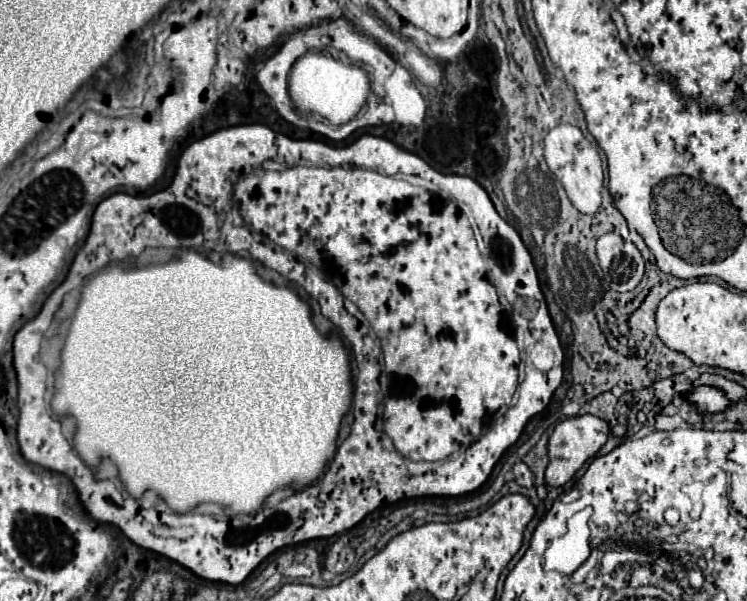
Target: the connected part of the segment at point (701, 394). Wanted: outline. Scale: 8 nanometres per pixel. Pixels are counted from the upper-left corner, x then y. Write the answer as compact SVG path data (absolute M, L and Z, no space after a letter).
M700 385L692 393L688 393L688 401L710 413L718 413L728 407L728 399L724 397L724 393L716 387L708 387L708 385Z

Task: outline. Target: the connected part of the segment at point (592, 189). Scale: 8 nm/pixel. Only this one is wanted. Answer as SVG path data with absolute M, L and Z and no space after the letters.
M558 125L544 139L544 157L550 171L562 181L572 205L582 213L596 213L600 207L600 191L604 183L602 159L592 143L576 125Z

